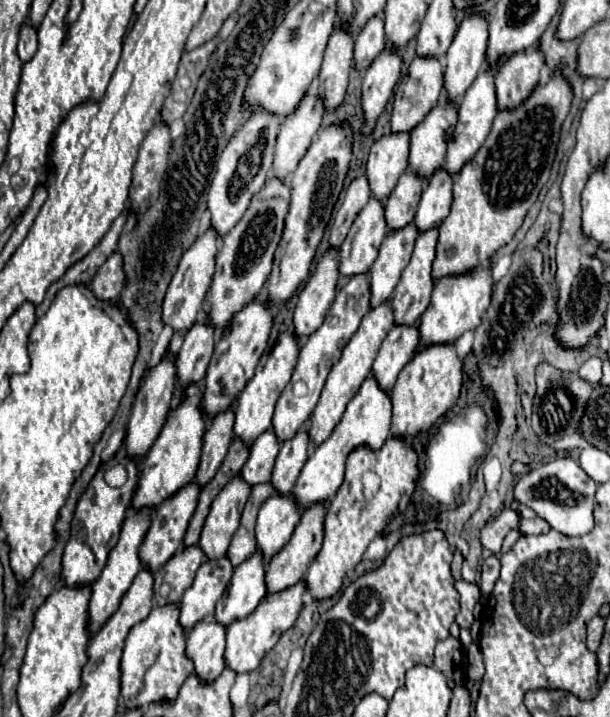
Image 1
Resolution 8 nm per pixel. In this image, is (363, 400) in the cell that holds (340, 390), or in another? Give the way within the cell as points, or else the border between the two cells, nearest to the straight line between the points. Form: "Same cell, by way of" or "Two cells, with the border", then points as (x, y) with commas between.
Two cells, with the border (313, 446), (322, 444), (324, 440), (330, 437), (334, 426), (340, 422), (340, 418), (344, 415), (348, 402), (358, 392), (362, 382), (371, 375)

